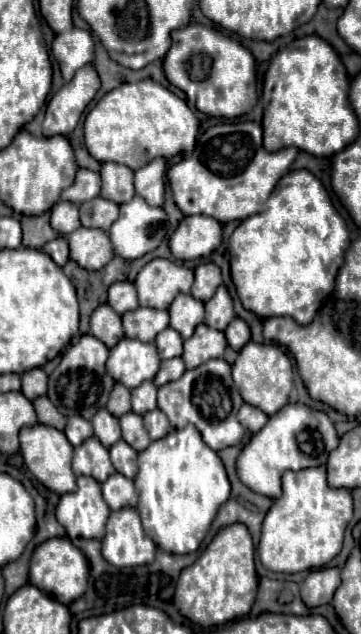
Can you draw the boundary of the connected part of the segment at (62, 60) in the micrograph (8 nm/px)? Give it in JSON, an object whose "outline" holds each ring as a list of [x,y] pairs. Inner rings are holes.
{"outline":[[[74,27],[66,33],[58,33],[52,43],[52,53],[60,65],[64,81],[70,81],[80,67],[94,61],[94,41],[90,31]]]}

